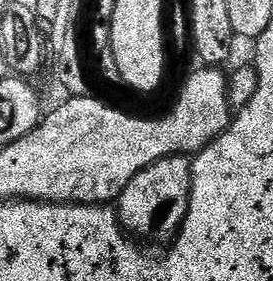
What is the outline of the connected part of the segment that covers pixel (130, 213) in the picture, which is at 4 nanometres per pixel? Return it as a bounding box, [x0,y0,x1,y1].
[115,155,191,241]

